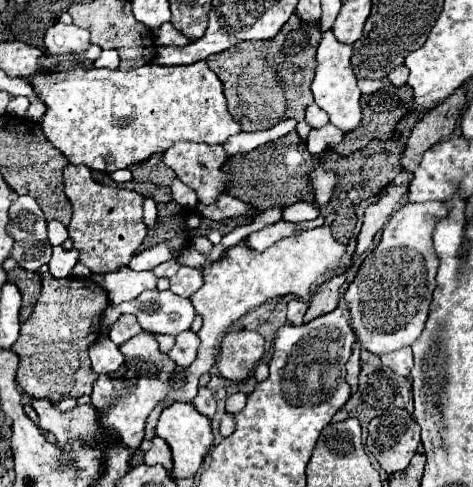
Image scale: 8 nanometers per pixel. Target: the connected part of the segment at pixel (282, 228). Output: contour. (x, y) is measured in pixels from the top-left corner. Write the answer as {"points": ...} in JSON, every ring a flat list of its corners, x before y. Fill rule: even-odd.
{"points":[[322,217,318,219,312,219,312,221,302,221,302,223,286,223,286,221,278,221,278,223,272,223,256,233,250,233,244,241,250,249,262,253,266,247,270,247,272,243,280,241,282,237,290,237,294,233,302,233,304,229,316,229,324,223]]}

